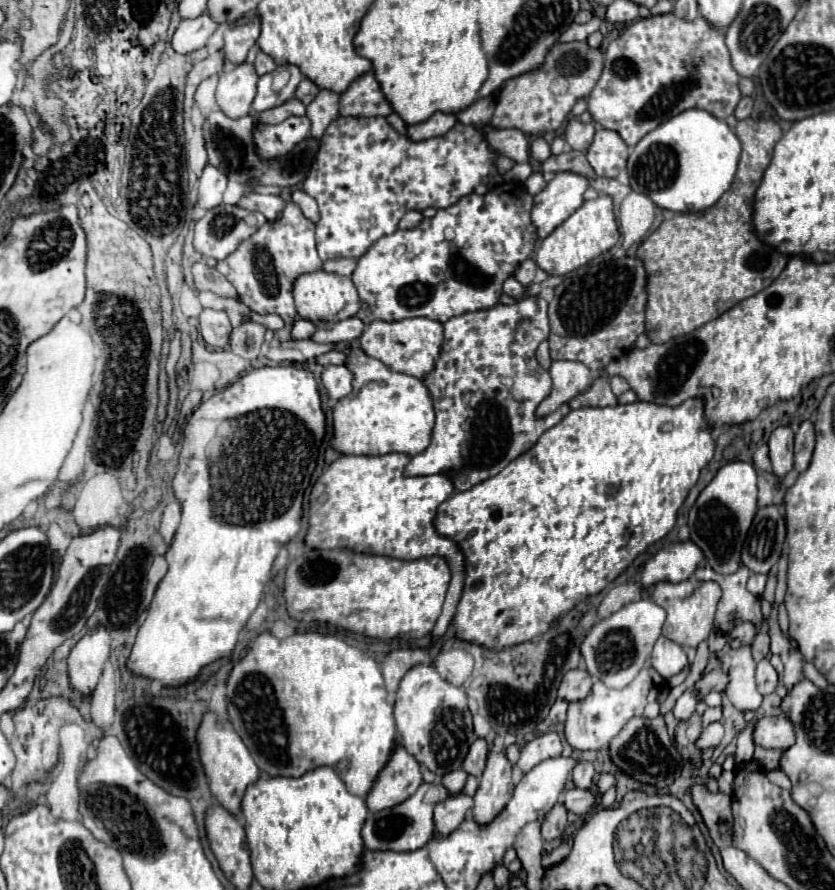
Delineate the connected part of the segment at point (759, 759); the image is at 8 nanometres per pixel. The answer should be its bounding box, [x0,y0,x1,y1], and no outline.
[753,748,781,770]

